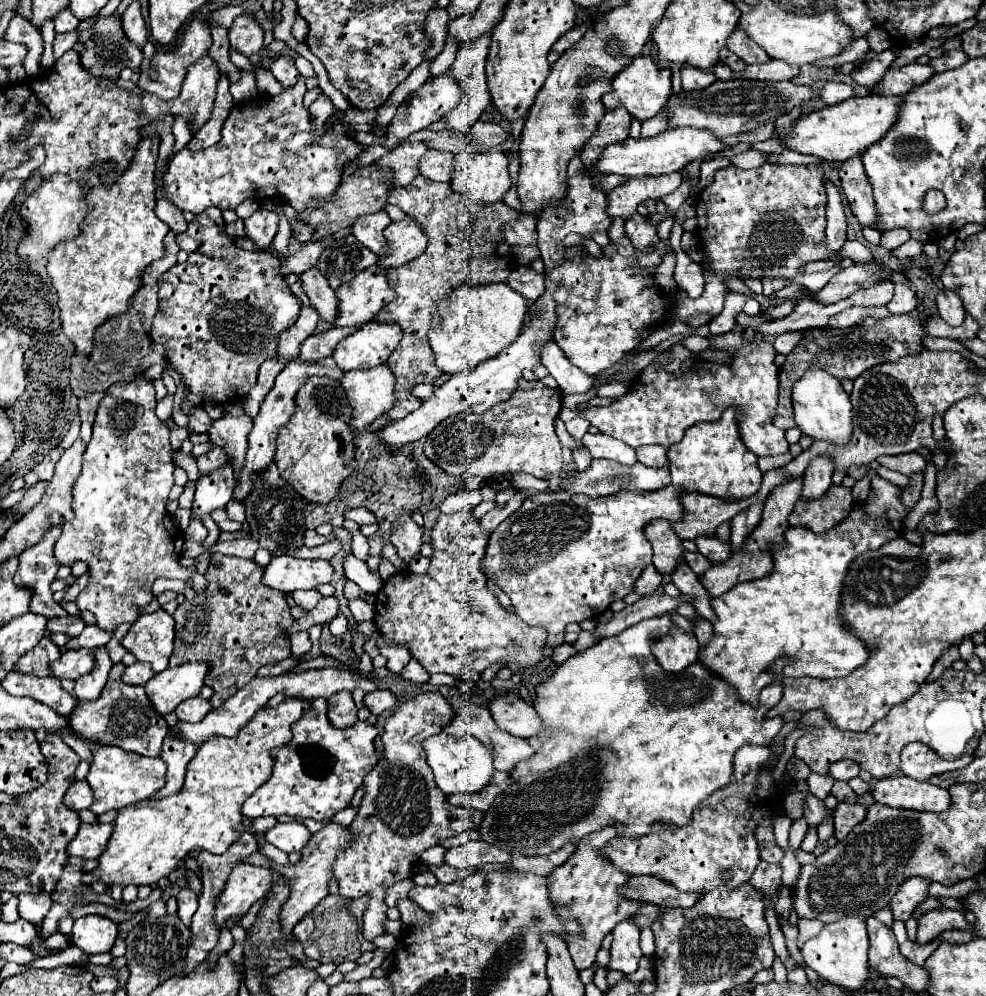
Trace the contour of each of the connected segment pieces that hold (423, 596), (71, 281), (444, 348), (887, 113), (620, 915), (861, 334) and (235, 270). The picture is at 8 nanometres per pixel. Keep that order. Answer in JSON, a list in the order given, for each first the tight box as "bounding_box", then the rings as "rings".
[{"bounding_box":[375,509,547,677],"rings":[[[463,509],[453,515],[439,515],[431,543],[435,553],[431,557],[431,567],[425,575],[415,575],[409,571],[397,571],[383,587],[377,591],[375,599],[375,623],[379,631],[401,643],[409,645],[411,655],[425,667],[429,673],[447,673],[453,677],[463,677],[467,671],[483,673],[489,665],[501,663],[503,667],[537,667],[543,661],[547,631],[541,627],[529,627],[517,619],[517,615],[505,611],[497,597],[487,587],[487,577],[481,569],[481,559],[485,555],[487,537],[479,527],[479,521],[473,519],[471,509]]]},{"bounding_box":[47,137,169,355],"rings":[[[147,137],[139,143],[137,153],[133,157],[133,163],[125,171],[125,175],[113,185],[113,187],[93,187],[87,199],[89,213],[85,215],[79,235],[73,241],[59,243],[47,263],[47,273],[53,281],[53,287],[59,295],[59,319],[61,329],[67,335],[67,339],[75,345],[77,355],[89,355],[93,349],[93,335],[105,319],[111,319],[113,315],[123,315],[123,311],[129,311],[129,303],[133,295],[141,289],[141,271],[149,267],[155,259],[161,259],[163,255],[163,239],[169,231],[169,227],[155,215],[155,167],[157,167],[157,153],[159,153],[159,139]]]},{"bounding_box":[429,283,531,375],"rings":[[[507,283],[457,287],[453,295],[439,303],[441,327],[429,331],[429,341],[435,351],[437,367],[447,375],[455,375],[475,369],[479,363],[499,355],[521,333],[529,305],[531,301],[521,297]]]},{"bounding_box":[781,95,903,161],"rings":[[[865,95],[851,97],[839,105],[823,107],[805,117],[799,117],[791,137],[781,137],[791,151],[817,155],[827,161],[845,161],[865,153],[897,123],[903,95]]]},{"bounding_box":[547,827,643,969],"rings":[[[605,827],[597,833],[587,835],[585,839],[581,839],[581,843],[577,845],[577,851],[565,861],[565,865],[557,867],[547,877],[551,899],[553,903],[557,903],[557,913],[561,917],[577,917],[583,925],[583,937],[571,939],[567,943],[577,969],[591,967],[595,963],[595,955],[601,947],[603,937],[611,933],[611,929],[623,919],[637,915],[637,911],[643,907],[641,901],[625,899],[621,895],[621,887],[625,887],[631,875],[625,875],[625,871],[609,863],[607,857],[601,853],[601,847],[605,847],[605,843],[609,843],[609,839],[613,839],[615,835],[617,835],[615,827]]]},{"bounding_box":[773,305,933,429],"rings":[[[923,305],[917,309],[903,313],[903,315],[889,315],[885,319],[873,319],[865,317],[857,325],[837,331],[829,327],[815,327],[815,329],[801,329],[801,341],[797,347],[785,357],[783,367],[779,369],[779,409],[773,417],[773,423],[779,429],[791,429],[795,427],[793,419],[793,407],[791,407],[791,387],[803,377],[803,373],[811,367],[819,367],[833,377],[841,379],[857,379],[863,371],[881,365],[881,363],[893,363],[907,355],[919,355],[925,351],[923,339],[927,335],[925,325],[933,313],[927,311]]]},{"bounding_box":[151,207,301,405],"rings":[[[217,207],[199,213],[189,223],[189,229],[177,237],[177,243],[189,257],[183,265],[171,267],[159,279],[159,313],[153,319],[151,337],[165,347],[171,367],[189,385],[191,403],[225,405],[229,401],[241,401],[257,383],[261,363],[275,355],[279,335],[297,321],[301,303],[279,273],[279,259],[267,251],[237,247],[233,237],[225,233],[225,221]]]}]

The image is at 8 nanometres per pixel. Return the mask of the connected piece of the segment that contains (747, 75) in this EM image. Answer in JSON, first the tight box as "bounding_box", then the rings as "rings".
{"bounding_box":[735,59,799,81],"rings":[[[771,59],[765,65],[747,65],[743,73],[735,73],[735,77],[743,79],[761,79],[761,81],[791,81],[799,75],[797,65],[787,65],[785,61]]]}

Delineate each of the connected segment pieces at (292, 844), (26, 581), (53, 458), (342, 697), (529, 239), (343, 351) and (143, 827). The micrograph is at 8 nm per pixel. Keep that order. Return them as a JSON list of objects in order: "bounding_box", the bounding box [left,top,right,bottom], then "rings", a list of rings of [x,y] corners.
[{"bounding_box":[265,821,311,853],"rings":[[[289,821],[289,823],[277,823],[273,829],[269,829],[265,833],[267,843],[279,847],[285,853],[301,853],[305,843],[309,843],[311,839],[311,831],[299,823],[299,821]]]},{"bounding_box":[15,527,65,617],"rings":[[[53,527],[37,545],[25,549],[19,555],[19,569],[15,573],[15,585],[23,585],[33,591],[31,611],[45,617],[65,615],[65,609],[61,609],[61,605],[53,601],[51,591],[51,583],[55,581],[55,575],[59,571],[59,563],[53,555],[53,545],[59,535],[61,527]]]},{"bounding_box":[33,449,61,481],"rings":[[[53,449],[33,471],[39,475],[39,479],[45,479],[45,481],[49,481],[51,477],[53,477],[53,473],[55,473],[55,463],[57,463],[57,459],[61,457],[61,449]]]},{"bounding_box":[327,691,357,729],"rings":[[[339,691],[327,701],[329,707],[329,721],[337,729],[345,729],[351,723],[357,723],[357,707],[349,691]]]},{"bounding_box":[505,215,537,247],"rings":[[[521,215],[515,223],[509,223],[505,227],[505,239],[511,247],[537,245],[537,219]]]},{"bounding_box":[333,323,401,371],"rings":[[[365,323],[359,331],[337,343],[333,351],[335,363],[343,371],[373,369],[389,359],[401,341],[401,327],[391,323]]]},{"bounding_box":[83,699,309,885],"rings":[[[285,699],[279,707],[263,707],[259,709],[253,719],[239,731],[235,739],[211,739],[209,743],[203,743],[195,755],[195,759],[187,767],[187,777],[185,785],[179,793],[163,799],[147,799],[139,801],[135,805],[119,809],[119,815],[115,819],[115,829],[113,835],[107,843],[105,853],[99,857],[99,867],[93,873],[87,873],[83,877],[83,883],[91,885],[95,879],[101,879],[107,885],[121,883],[121,885],[153,885],[161,877],[167,877],[179,861],[183,861],[191,849],[201,847],[205,851],[211,851],[215,855],[225,853],[231,843],[239,839],[237,827],[243,825],[243,815],[241,815],[241,803],[253,795],[253,791],[263,785],[273,771],[273,757],[271,749],[281,747],[293,739],[291,725],[305,713],[309,711],[309,701],[303,699]]]}]

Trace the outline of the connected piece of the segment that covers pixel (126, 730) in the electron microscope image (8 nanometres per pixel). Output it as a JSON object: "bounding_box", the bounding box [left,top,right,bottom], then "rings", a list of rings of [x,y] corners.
{"bounding_box":[69,663,167,757],"rings":[[[115,663],[109,671],[109,679],[105,689],[101,691],[101,697],[97,701],[79,701],[69,715],[69,725],[83,737],[99,741],[101,745],[117,745],[125,751],[157,757],[161,751],[161,743],[167,735],[167,723],[161,715],[155,713],[143,687],[121,683],[123,671],[125,665]]]}

